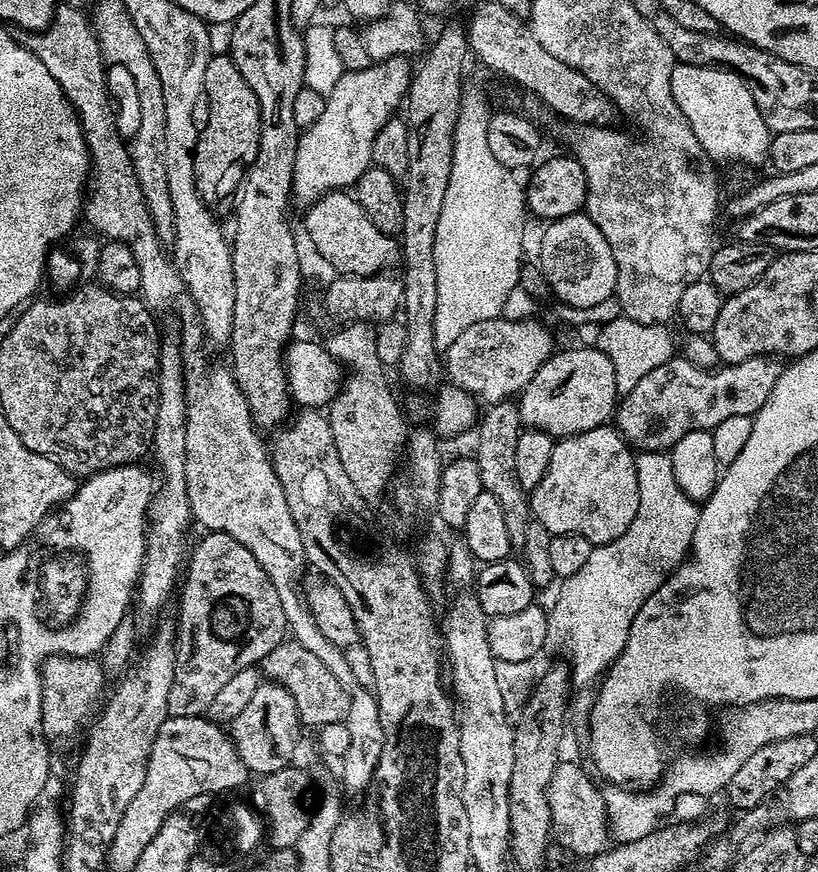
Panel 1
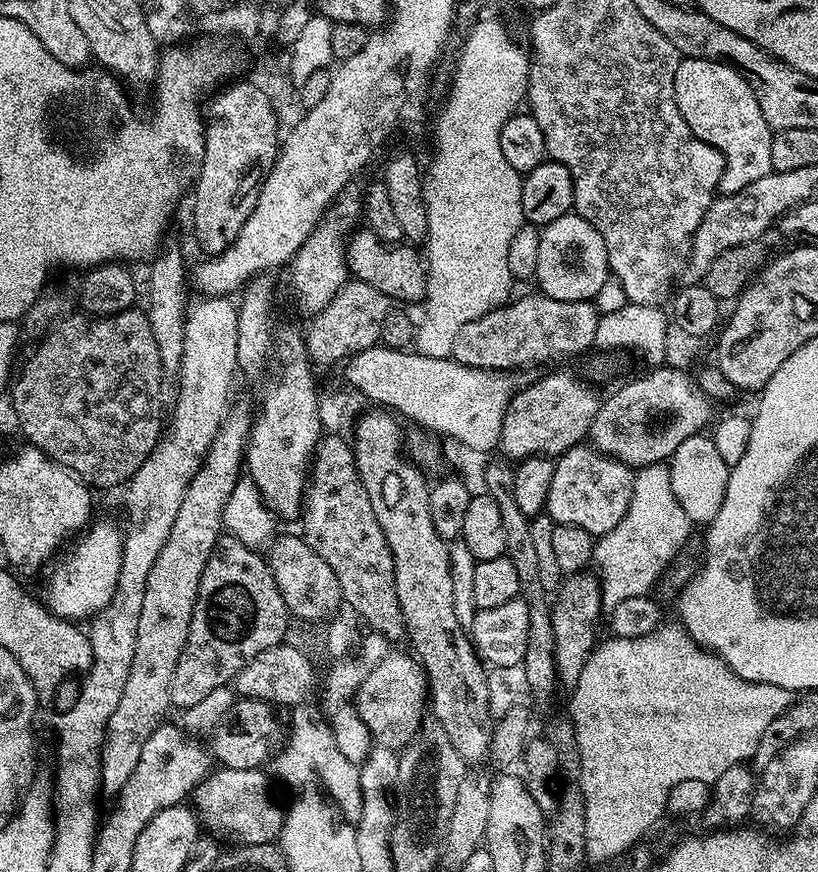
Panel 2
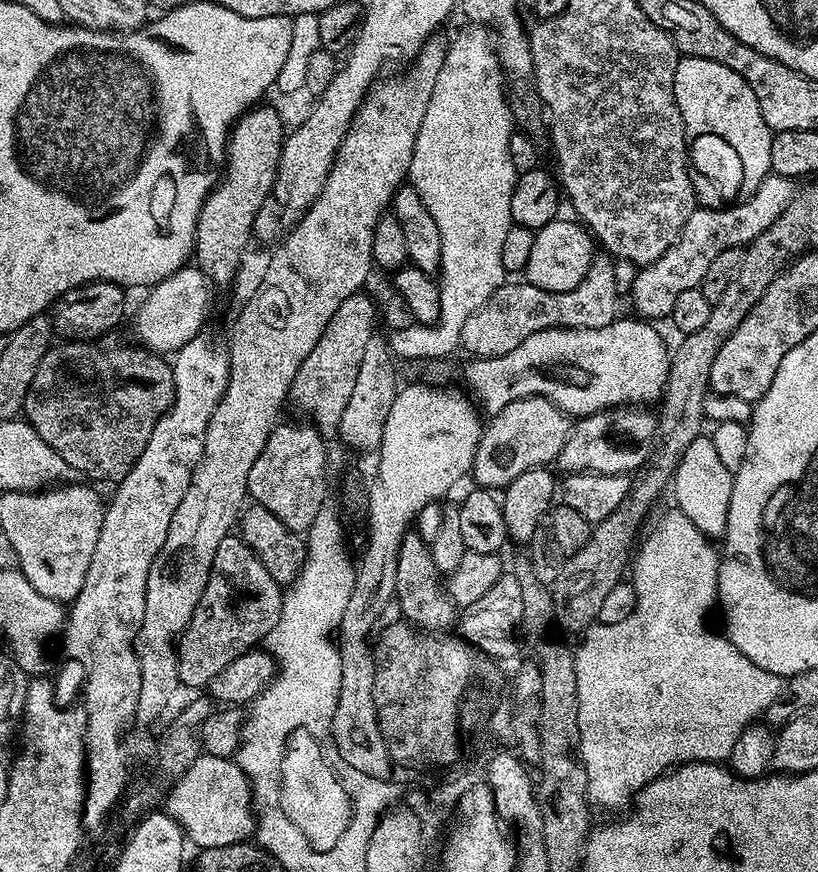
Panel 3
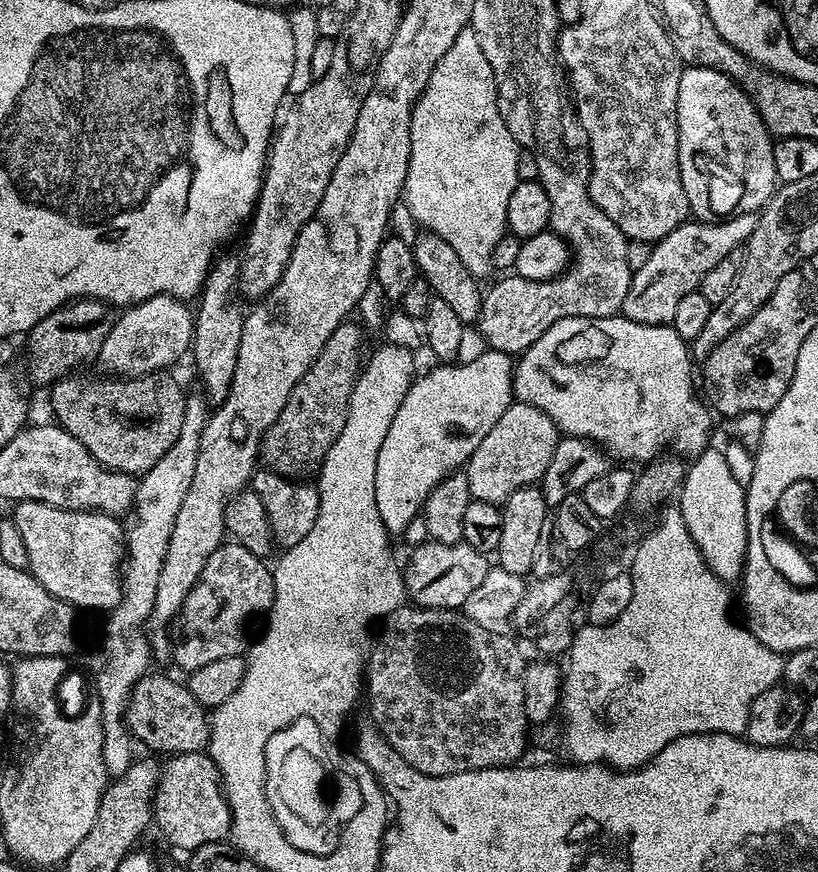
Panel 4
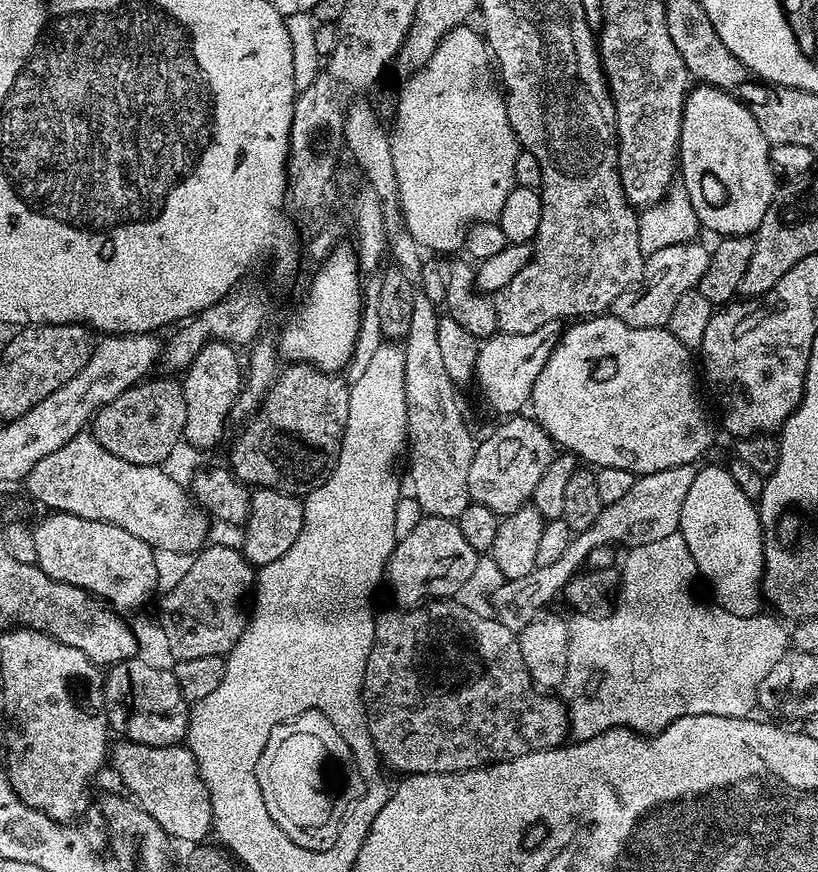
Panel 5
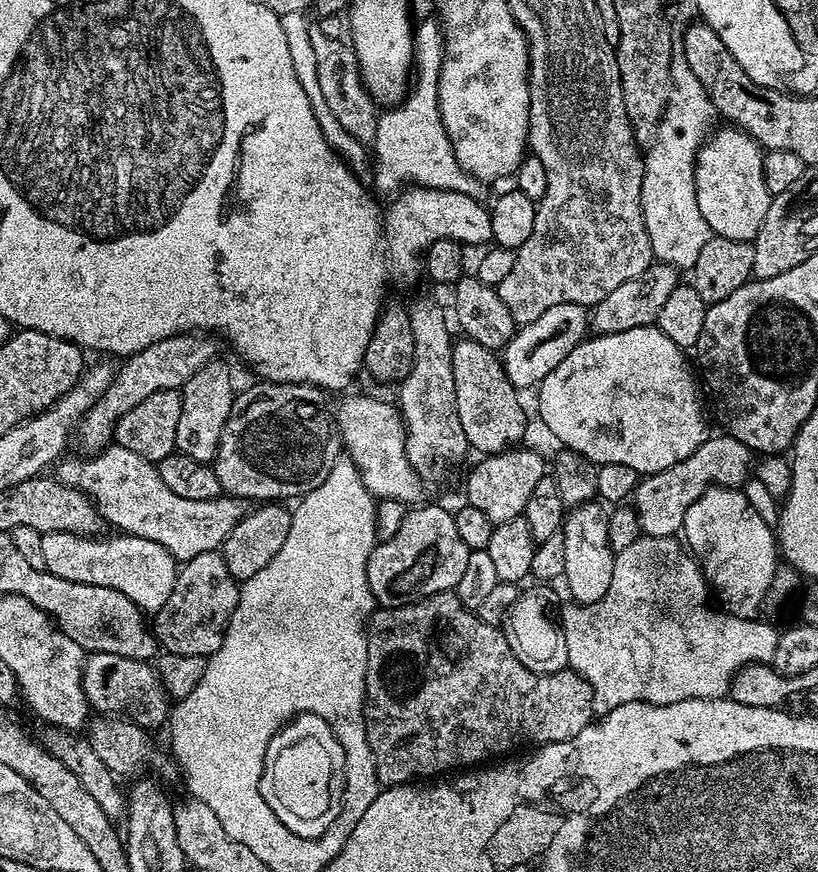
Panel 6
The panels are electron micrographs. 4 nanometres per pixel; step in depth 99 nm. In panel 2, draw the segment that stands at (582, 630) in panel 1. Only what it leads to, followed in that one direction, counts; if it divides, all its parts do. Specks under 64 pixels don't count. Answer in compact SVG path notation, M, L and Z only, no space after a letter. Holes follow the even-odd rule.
M667 463L651 464L645 468L635 469L632 478L632 497L622 522L614 526L605 536L596 540L596 548L592 552L595 571L600 581L600 593L604 608L611 610L616 604L626 602L626 598L647 597L648 592L660 580L660 575L668 568L668 563L680 552L680 547L688 540L688 535L694 531L692 519L678 506L678 498L674 498L674 489L670 487L670 474Z

